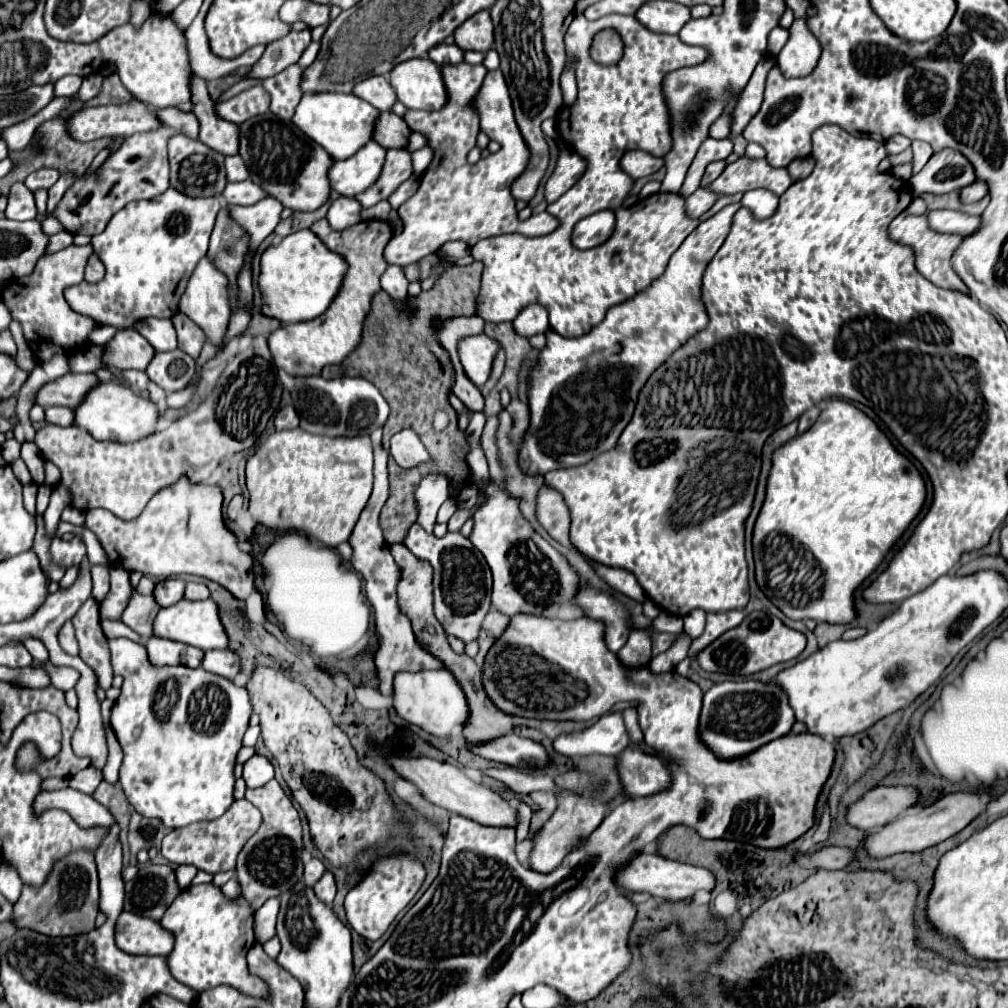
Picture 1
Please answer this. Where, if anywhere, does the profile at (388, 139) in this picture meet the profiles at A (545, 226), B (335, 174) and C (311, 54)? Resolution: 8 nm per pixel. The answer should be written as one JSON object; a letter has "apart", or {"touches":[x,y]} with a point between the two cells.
{"A":{"touches":[407,124]},"B":{"touches":[379,144]},"C":"apart"}

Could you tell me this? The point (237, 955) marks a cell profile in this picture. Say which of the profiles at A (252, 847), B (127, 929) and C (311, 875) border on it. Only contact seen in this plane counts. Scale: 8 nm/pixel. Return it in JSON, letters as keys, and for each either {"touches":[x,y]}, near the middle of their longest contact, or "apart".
{"A":{"touches":[248,903]},"B":{"touches":[170,932]},"C":"apart"}

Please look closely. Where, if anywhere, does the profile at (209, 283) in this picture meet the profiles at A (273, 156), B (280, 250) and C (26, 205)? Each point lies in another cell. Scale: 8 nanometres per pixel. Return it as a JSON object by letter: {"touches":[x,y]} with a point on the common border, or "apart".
{"A":"apart","B":"apart","C":"apart"}

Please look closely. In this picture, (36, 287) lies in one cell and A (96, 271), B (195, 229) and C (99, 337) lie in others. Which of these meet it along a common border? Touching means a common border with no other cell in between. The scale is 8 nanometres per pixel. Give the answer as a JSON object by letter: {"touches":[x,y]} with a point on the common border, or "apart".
{"A":{"touches":[86,266]},"B":{"touches":[75,310]},"C":{"touches":[90,333]}}

